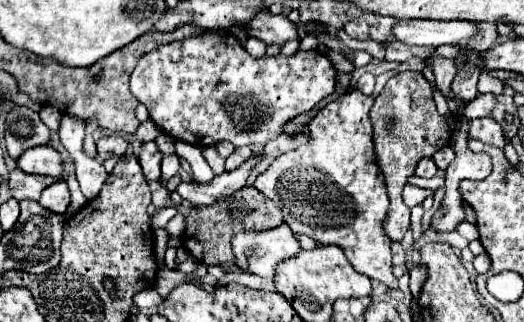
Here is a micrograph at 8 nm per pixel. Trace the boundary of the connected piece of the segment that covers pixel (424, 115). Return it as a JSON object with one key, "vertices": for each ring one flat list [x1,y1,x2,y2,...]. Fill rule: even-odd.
{"vertices":[[412,71,398,73,386,83,384,91,376,97,374,107,370,109,370,117,374,125,376,161,384,175,390,197,390,209,384,221,384,233,386,237,390,237,390,241,400,243,410,227,410,207,404,205,402,201,402,189,422,157,432,157,440,147,446,147,450,143,450,129,448,129,448,121,442,119,436,111,428,81,422,77,422,73,412,73],[386,119,394,119,392,129,386,129]]}

